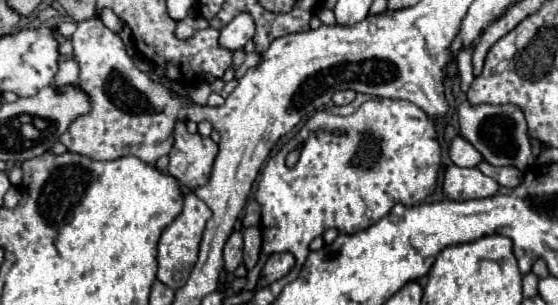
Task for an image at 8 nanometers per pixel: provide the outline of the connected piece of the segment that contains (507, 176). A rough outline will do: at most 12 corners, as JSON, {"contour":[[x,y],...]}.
{"contour":[[480,164],[484,174],[500,182],[500,186],[516,188],[522,172],[516,168],[486,168]]}

